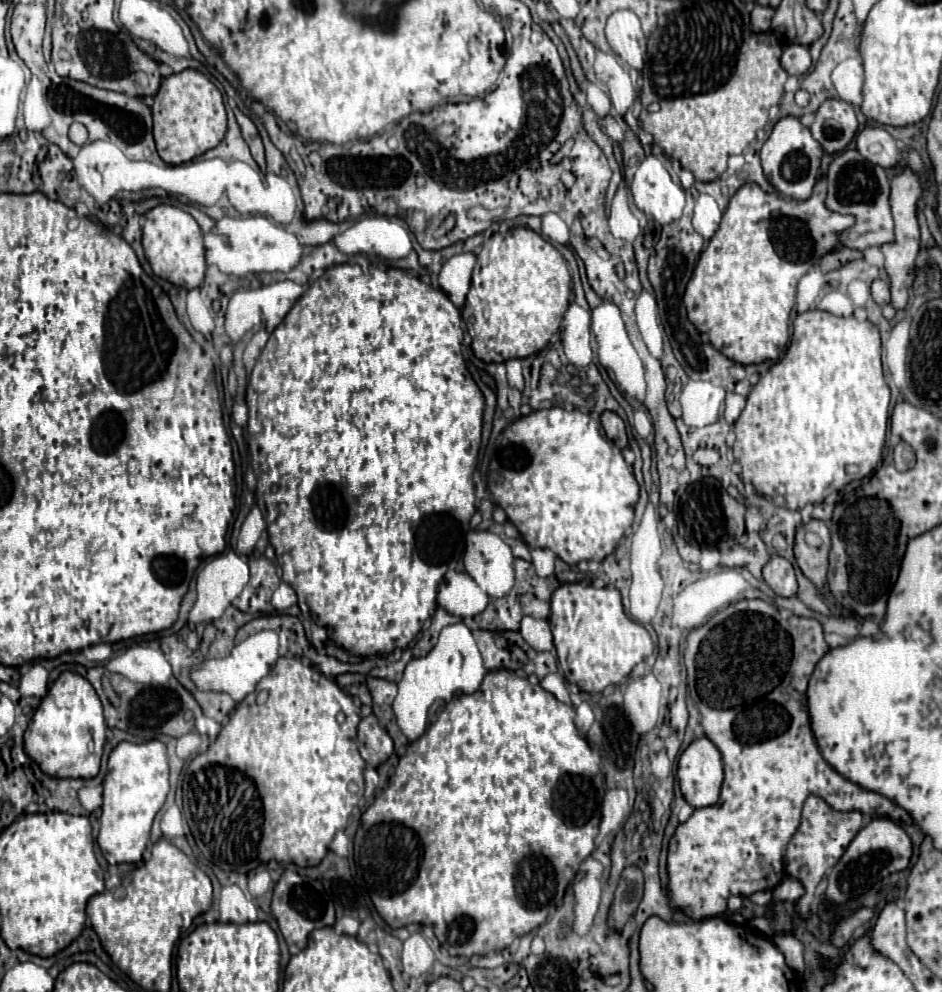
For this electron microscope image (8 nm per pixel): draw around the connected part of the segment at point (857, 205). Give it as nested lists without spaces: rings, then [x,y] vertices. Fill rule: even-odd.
[[[844,150],[832,160],[828,168],[828,200],[826,206],[840,214],[852,214],[856,218],[854,228],[842,232],[840,242],[846,248],[866,250],[870,246],[882,246],[894,242],[894,222],[890,212],[890,178],[882,166],[874,166],[864,160],[858,150]]]

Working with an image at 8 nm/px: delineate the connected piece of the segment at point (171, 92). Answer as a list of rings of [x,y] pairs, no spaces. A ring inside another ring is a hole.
[[[184,70],[162,80],[154,98],[154,140],[166,164],[184,164],[220,144],[226,134],[226,108],[220,90],[198,70]]]

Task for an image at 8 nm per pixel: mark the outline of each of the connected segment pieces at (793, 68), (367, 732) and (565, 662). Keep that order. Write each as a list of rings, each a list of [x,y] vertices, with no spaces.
[[[800,44],[784,48],[782,68],[792,76],[806,74],[810,70],[810,52],[808,52],[808,48],[800,46]]]
[[[370,714],[370,716],[366,716],[366,718],[360,720],[360,724],[358,724],[358,736],[356,738],[358,738],[360,756],[372,768],[378,768],[382,762],[386,762],[388,756],[394,750],[394,744],[390,740],[390,736],[378,724],[378,720],[374,718],[374,714]]]
[[[586,582],[562,584],[552,594],[550,626],[560,668],[584,692],[602,692],[624,680],[630,670],[654,652],[648,630],[624,614],[622,596],[614,586],[594,588]]]

